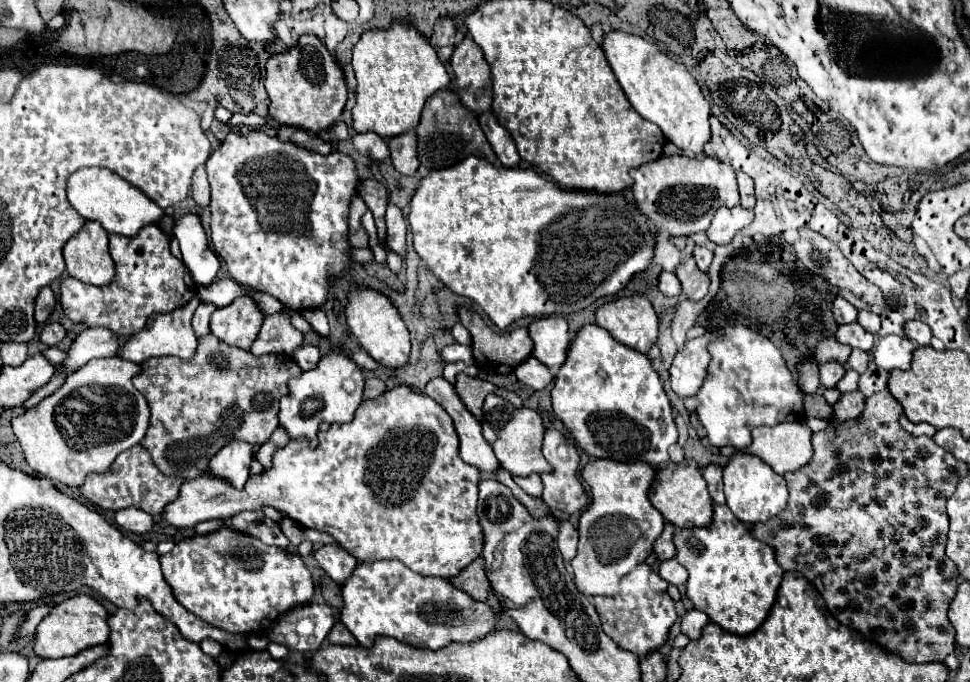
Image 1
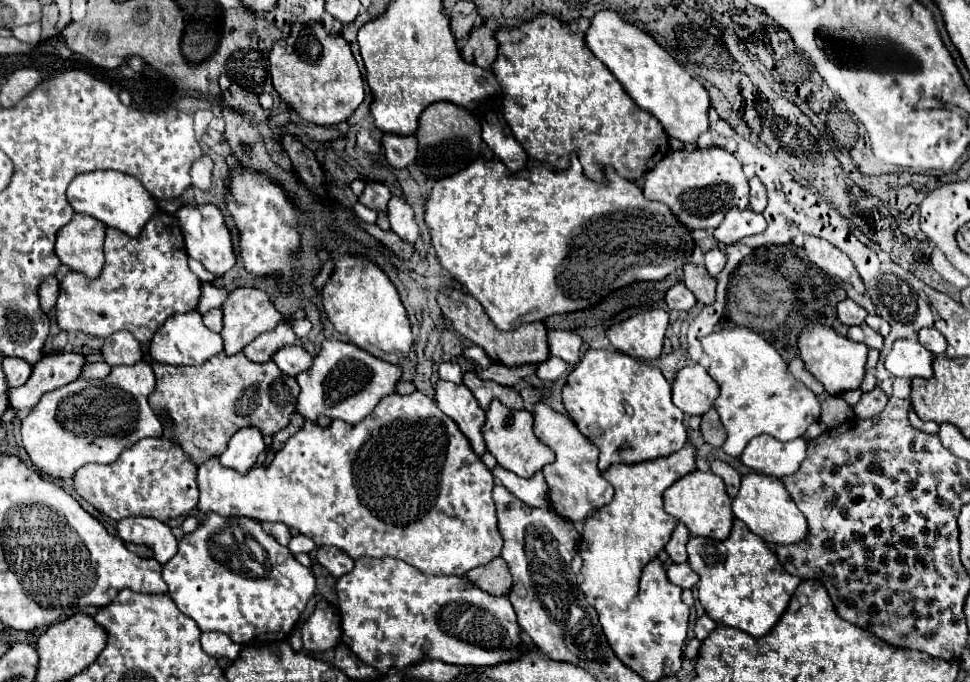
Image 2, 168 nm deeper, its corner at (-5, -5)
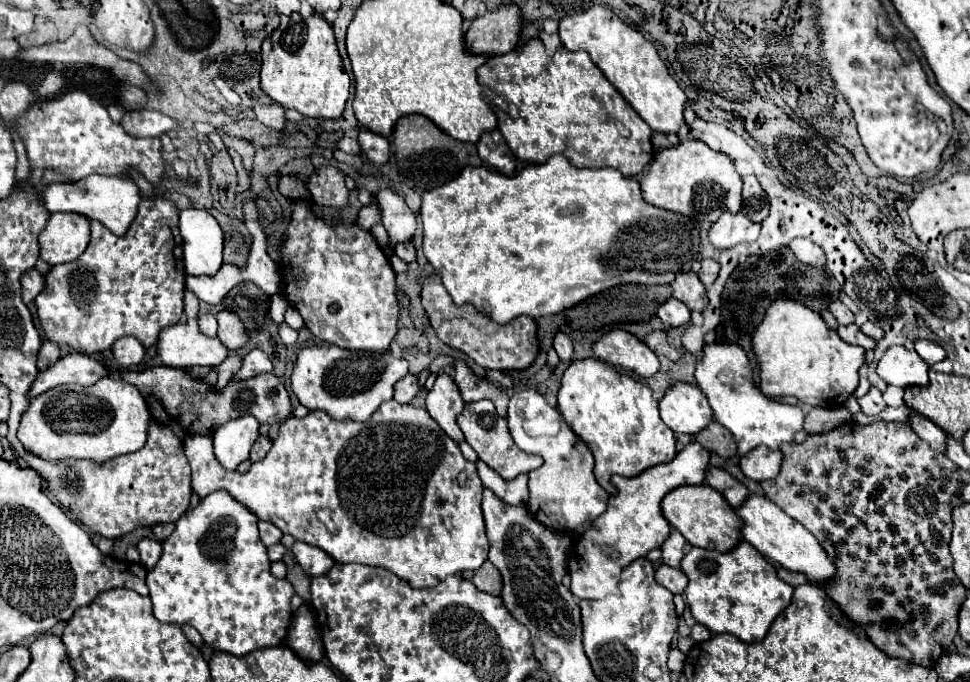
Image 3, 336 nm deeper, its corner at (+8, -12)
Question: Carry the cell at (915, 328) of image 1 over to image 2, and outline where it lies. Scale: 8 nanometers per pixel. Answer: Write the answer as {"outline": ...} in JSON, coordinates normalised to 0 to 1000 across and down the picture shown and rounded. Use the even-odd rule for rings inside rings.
{"outline":[[[951,481],[951,484],[948,484],[948,504],[951,504],[955,513],[959,513],[961,519],[965,519],[965,522],[973,519],[975,510],[977,510],[975,496],[973,496],[971,490],[967,490],[963,481]]]}

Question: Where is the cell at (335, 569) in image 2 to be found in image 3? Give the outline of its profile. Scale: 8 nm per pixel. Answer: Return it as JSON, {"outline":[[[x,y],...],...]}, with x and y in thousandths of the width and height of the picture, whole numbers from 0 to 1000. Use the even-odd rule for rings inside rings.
{"outline":[[[304,796],[300,802],[302,814],[306,817],[308,828],[314,834],[314,840],[319,846],[329,846],[329,843],[335,843],[343,828],[345,823],[335,811],[331,808],[329,802],[323,802],[323,799],[316,799],[316,796]]]}

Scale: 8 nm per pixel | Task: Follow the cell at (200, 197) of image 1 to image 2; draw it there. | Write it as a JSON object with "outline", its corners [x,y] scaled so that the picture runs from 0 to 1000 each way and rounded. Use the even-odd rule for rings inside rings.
{"outline":[[[208,229],[204,235],[200,235],[198,246],[196,246],[196,258],[198,258],[198,270],[214,279],[216,276],[216,264],[219,264],[219,232],[216,229]]]}

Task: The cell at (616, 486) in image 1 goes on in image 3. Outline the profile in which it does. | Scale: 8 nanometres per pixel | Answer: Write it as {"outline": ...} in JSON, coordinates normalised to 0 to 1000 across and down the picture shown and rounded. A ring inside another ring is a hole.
{"outline":[[[712,647],[692,676],[673,682],[655,699],[632,696],[630,711],[634,714],[634,723],[626,735],[626,749],[609,767],[587,808],[585,831],[589,843],[589,870],[597,878],[624,878],[628,872],[638,872],[636,858],[640,837],[655,820],[665,817],[671,805],[679,805],[690,787],[692,770],[684,761],[681,732],[700,711],[725,708],[729,676],[731,661]]]}

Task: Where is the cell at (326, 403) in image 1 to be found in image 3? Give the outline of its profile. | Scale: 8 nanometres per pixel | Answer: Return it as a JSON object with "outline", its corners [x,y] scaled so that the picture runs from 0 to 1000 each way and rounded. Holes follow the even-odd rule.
{"outline":[[[345,506],[316,509],[306,521],[300,550],[300,570],[308,591],[319,603],[333,603],[345,617],[378,617],[395,588],[405,582],[405,565],[422,547],[420,538],[422,535],[418,526],[407,526],[401,515],[380,521],[372,515],[349,512]]]}

